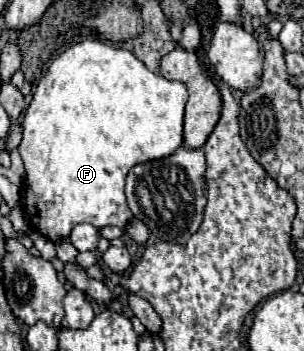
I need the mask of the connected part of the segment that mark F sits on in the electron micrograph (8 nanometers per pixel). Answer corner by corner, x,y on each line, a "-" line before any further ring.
86,39
69,47
65,53
61,53
47,69
47,73
43,75
43,79
37,85
37,91
33,93
33,99
29,103
29,107
23,113
21,119
21,129
23,129
23,139
19,145
19,155
23,159
25,165
25,213
29,217
37,217
37,231
43,233
45,237
49,237
51,241
63,241
69,237
73,225
77,223
91,223
99,229
107,227
107,225
115,225
125,229
127,223
133,219
127,203
125,203
125,193
123,193
123,185
125,185
125,177
127,171
139,163
145,161
153,161
153,159
161,159
171,155
177,147
181,147
183,143
183,109
187,103
187,89
183,83
179,81
169,81
153,71
149,71
131,51
106,43
99,39

